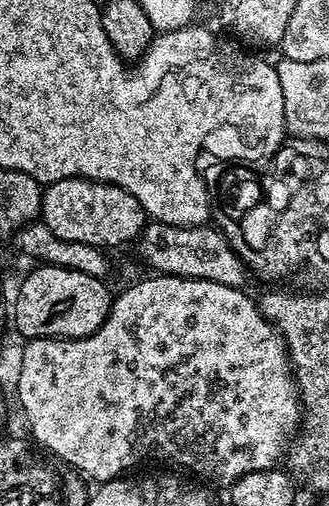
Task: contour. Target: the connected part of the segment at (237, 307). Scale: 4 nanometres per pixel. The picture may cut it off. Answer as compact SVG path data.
M150 276L144 281L139 279L128 284L127 290L112 300L105 323L101 323L101 327L93 335L70 339L32 337L26 342L27 346L19 357L19 405L27 416L27 425L31 428L32 435L49 452L56 453L65 464L72 465L72 470L78 471L84 478L95 480L95 483L122 478L146 457L151 461L172 461L175 465L184 465L196 473L196 478L204 477L199 478L204 482L220 481L223 487L241 479L241 475L276 468L292 448L305 416L299 395L299 384L295 381L295 371L287 355L287 345L278 329L263 316L258 304L243 294L242 288L188 277Z

